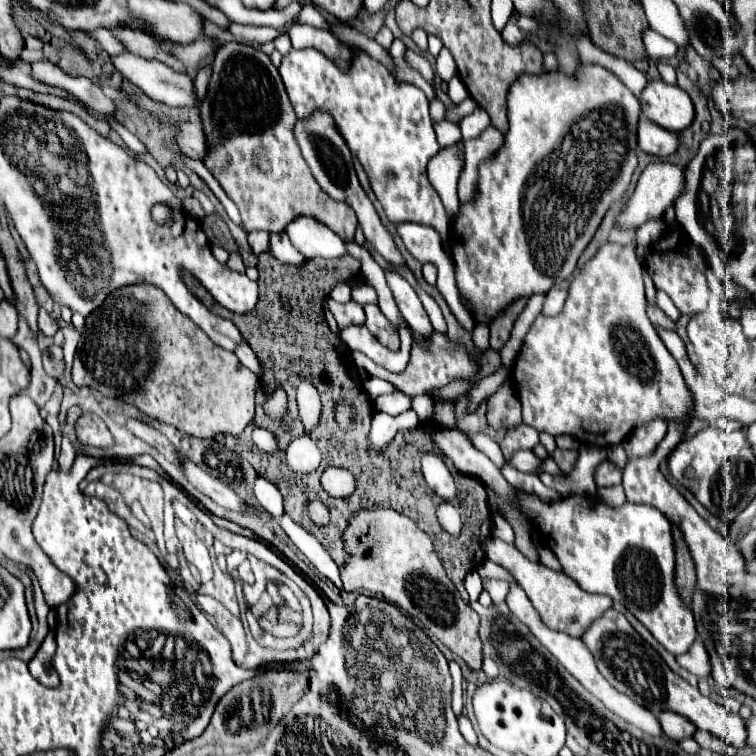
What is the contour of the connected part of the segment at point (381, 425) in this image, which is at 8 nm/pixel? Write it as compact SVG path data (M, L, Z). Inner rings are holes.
M408 409L395 417L384 412L376 412L375 418L371 421L368 442L376 449L388 447L388 443L394 439L394 435L402 429L412 429L418 425L418 415L414 409Z

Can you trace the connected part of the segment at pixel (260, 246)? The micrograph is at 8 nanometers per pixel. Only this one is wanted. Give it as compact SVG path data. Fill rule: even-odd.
M250 231L248 233L248 243L250 243L250 247L256 255L268 251L268 235L262 233L262 231Z

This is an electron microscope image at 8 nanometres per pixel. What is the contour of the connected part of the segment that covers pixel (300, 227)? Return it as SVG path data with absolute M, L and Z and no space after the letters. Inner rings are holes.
M306 215L296 217L288 227L286 233L292 241L292 245L306 257L324 257L324 259L336 259L344 255L344 243L342 239L328 229L324 223L310 219Z

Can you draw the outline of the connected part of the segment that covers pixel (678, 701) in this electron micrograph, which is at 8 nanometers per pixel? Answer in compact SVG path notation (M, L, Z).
M616 609L606 611L598 619L598 623L592 623L592 627L582 635L582 641L592 651L594 659L598 663L598 669L612 683L612 687L626 693L630 699L634 699L642 707L648 707L650 711L654 711L654 715L662 713L664 709L680 713L680 715L688 717L698 729L706 729L706 731L722 737L726 741L726 745L744 747L744 739L746 739L744 719L740 715L730 713L726 707L718 705L710 697L702 695L698 691L698 687L692 687L678 673L674 673L662 661L662 657L652 649L652 645L648 645L636 633L636 629L628 623L628 619L622 613L618 613Z

